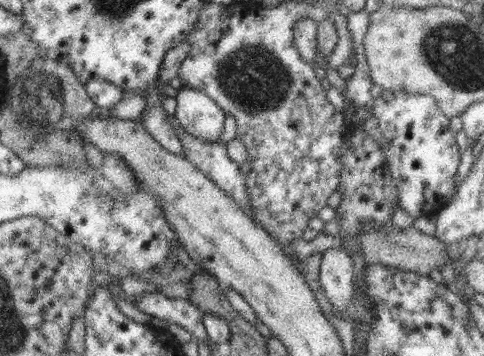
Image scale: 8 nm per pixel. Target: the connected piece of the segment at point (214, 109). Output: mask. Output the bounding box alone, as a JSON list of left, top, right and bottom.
[174,86,225,142]

